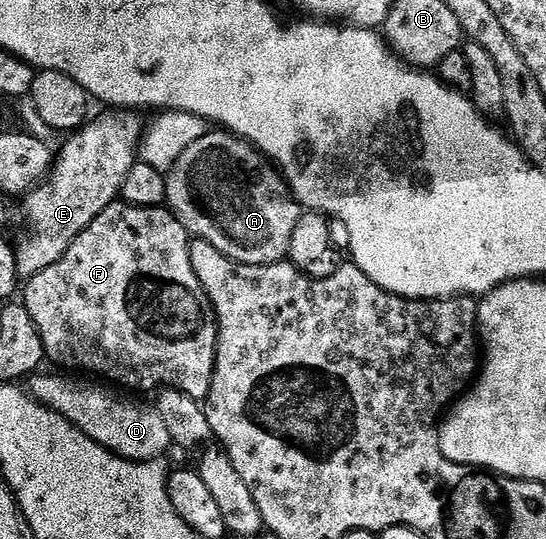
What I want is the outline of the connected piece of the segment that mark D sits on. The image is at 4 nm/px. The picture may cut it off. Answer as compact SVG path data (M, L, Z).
M38 373L29 380L29 394L34 396L37 403L42 403L45 407L51 407L56 413L60 413L76 429L80 429L92 441L99 443L104 449L108 449L114 455L122 459L131 459L134 463L149 463L161 460L162 454L166 450L171 450L172 444L168 425L164 425L164 417L153 406L145 407L142 403L133 403L130 399L121 399L118 395L113 395L110 391L105 391L102 387L93 387L90 383L77 383L77 378L66 373L54 373L58 375L42 375Z

